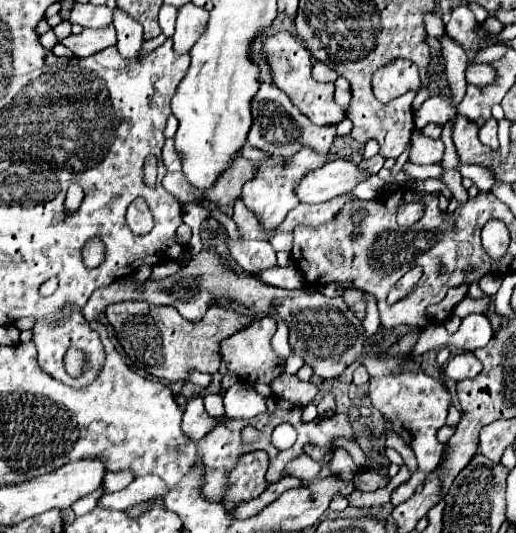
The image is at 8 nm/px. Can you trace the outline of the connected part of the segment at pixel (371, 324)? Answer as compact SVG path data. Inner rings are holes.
M366 294L366 318L364 318L364 332L367 337L371 337L378 332L380 328L380 320L378 320L378 310L376 310L376 300L372 300L370 294Z

